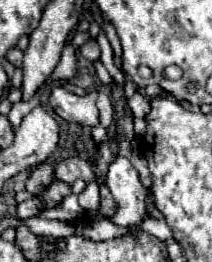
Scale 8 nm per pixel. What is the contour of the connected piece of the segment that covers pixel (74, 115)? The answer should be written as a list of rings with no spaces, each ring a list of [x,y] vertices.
[[[55,85],[53,91],[49,93],[49,105],[61,119],[93,127],[99,123],[99,111],[95,107],[97,97],[97,91],[79,97],[67,91],[63,85]]]

